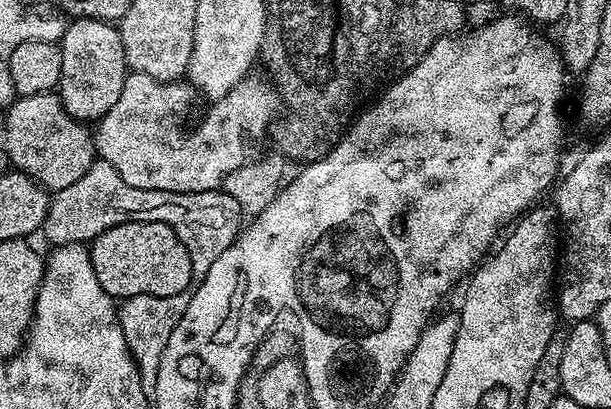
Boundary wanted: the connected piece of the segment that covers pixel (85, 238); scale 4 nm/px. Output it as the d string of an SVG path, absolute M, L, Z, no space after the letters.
M97 158L79 182L67 186L67 190L52 193L43 233L53 246L91 242L99 234L111 230L111 226L119 226L123 222L163 222L171 226L183 246L187 246L187 254L191 254L193 279L199 282L207 270L211 270L215 258L219 258L219 254L223 254L223 250L237 239L243 228L243 213L239 202L235 202L235 198L224 190L168 192L127 186L111 162Z

